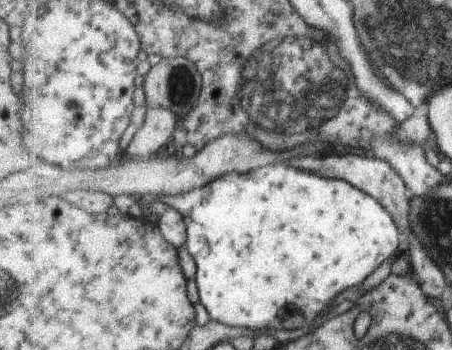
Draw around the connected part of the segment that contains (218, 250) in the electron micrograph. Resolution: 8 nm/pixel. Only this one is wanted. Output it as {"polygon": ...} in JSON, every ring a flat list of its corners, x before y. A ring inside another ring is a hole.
{"polygon":[[283,162,248,172,227,172,203,187,165,201,182,213,188,226,186,249,197,266,200,303,210,320,232,328,309,327,338,296,360,286,406,246,391,212,375,197,348,181,324,178]]}

